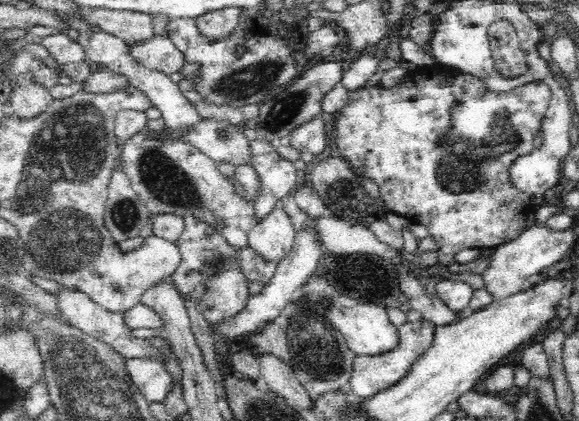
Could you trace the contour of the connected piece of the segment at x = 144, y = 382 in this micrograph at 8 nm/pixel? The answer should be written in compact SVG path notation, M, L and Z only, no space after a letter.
M128 359L127 370L139 393L150 404L164 404L174 387L174 376L159 361Z

